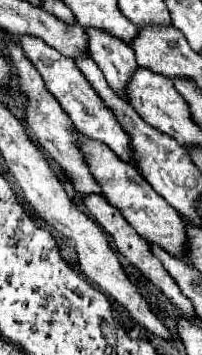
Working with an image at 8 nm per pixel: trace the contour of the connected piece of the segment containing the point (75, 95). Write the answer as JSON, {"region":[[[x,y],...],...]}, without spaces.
{"region":[[[22,34],[18,38],[18,44],[24,50],[24,54],[30,58],[34,68],[40,72],[50,94],[54,94],[54,98],[58,98],[62,110],[66,110],[66,114],[70,114],[70,120],[74,122],[74,126],[78,130],[82,130],[82,134],[86,134],[88,138],[108,144],[124,162],[130,162],[130,140],[128,140],[126,132],[116,122],[114,114],[104,106],[100,96],[92,90],[92,86],[82,76],[82,72],[76,68],[74,60],[58,54],[58,50],[54,50],[52,46],[46,46],[46,42],[42,42],[40,38],[34,38],[30,34]]]}

